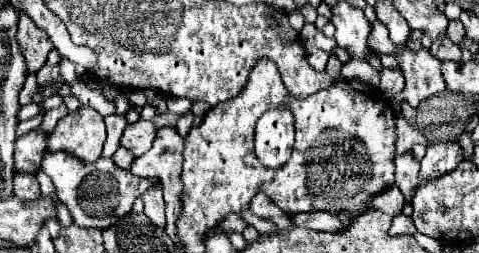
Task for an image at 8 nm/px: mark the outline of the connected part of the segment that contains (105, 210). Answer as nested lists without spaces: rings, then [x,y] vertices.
[[[45,152],[41,170],[53,180],[57,196],[69,208],[73,222],[79,226],[91,226],[99,230],[105,230],[107,226],[123,218],[123,214],[129,214],[133,208],[133,200],[153,186],[153,182],[147,182],[147,178],[131,176],[129,170],[117,168],[113,160],[99,158],[93,164],[83,164],[77,162],[77,158],[73,158],[67,152],[55,152],[55,154]]]

